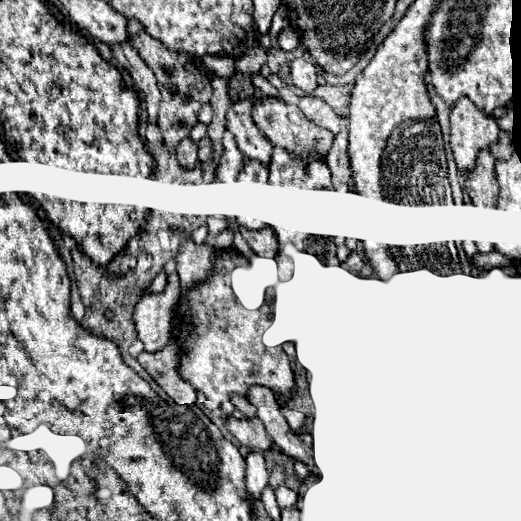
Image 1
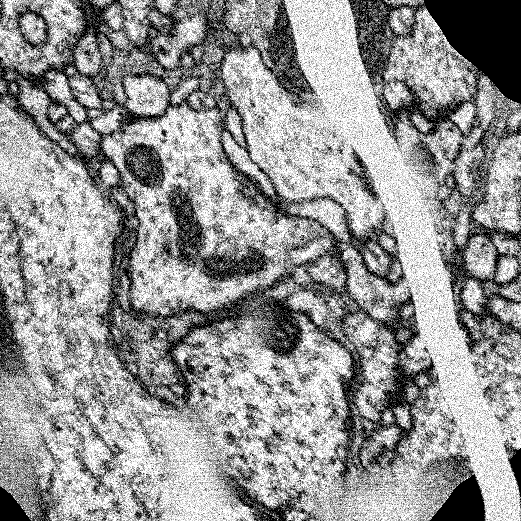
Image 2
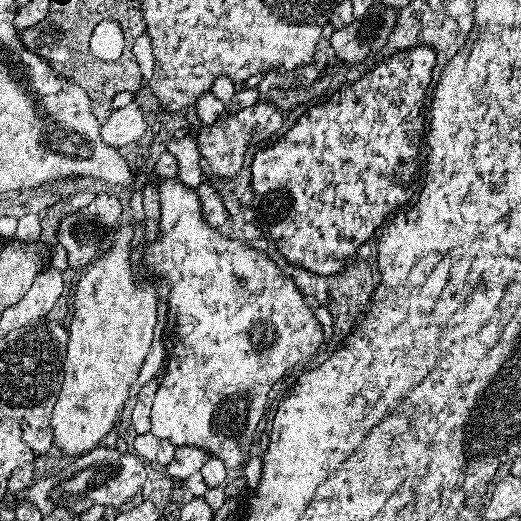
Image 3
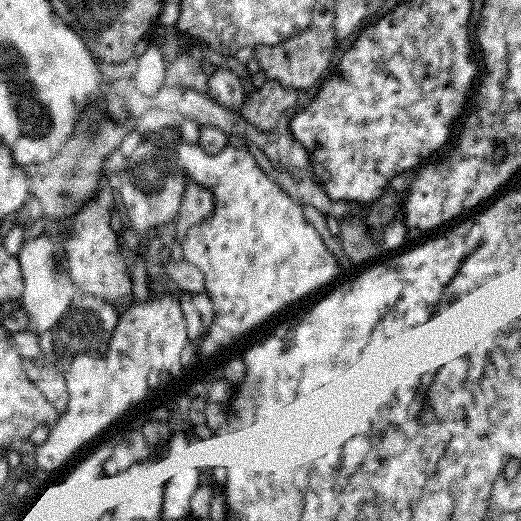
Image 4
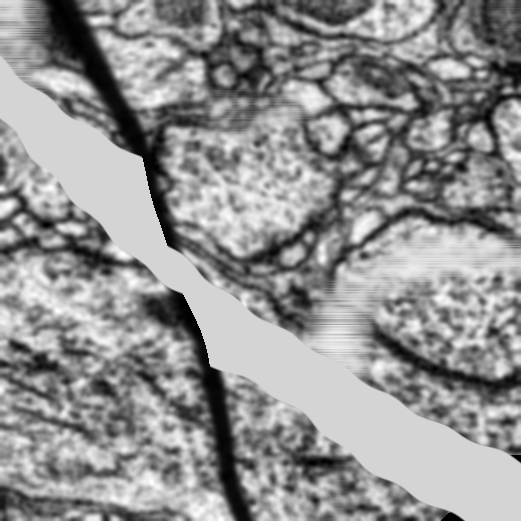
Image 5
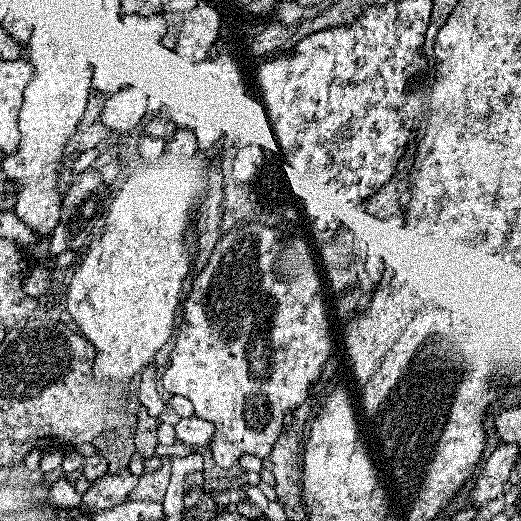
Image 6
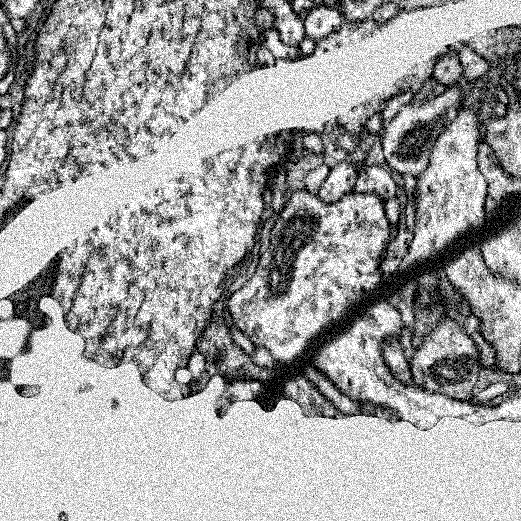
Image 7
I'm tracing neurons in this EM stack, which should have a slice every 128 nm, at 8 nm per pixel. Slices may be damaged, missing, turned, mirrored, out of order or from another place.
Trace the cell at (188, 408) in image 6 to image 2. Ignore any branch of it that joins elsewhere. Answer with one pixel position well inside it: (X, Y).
(200, 99)

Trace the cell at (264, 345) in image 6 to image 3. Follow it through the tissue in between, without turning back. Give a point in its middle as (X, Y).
(235, 326)

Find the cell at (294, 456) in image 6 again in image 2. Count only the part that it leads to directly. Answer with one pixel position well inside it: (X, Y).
(86, 137)

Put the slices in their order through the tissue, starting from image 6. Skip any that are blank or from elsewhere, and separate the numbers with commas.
6, 2, 3, 7, 4, 5, 1

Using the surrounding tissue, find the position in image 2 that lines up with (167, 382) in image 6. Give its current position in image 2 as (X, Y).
(212, 112)

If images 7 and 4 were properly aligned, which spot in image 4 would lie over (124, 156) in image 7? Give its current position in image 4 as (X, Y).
(394, 428)

